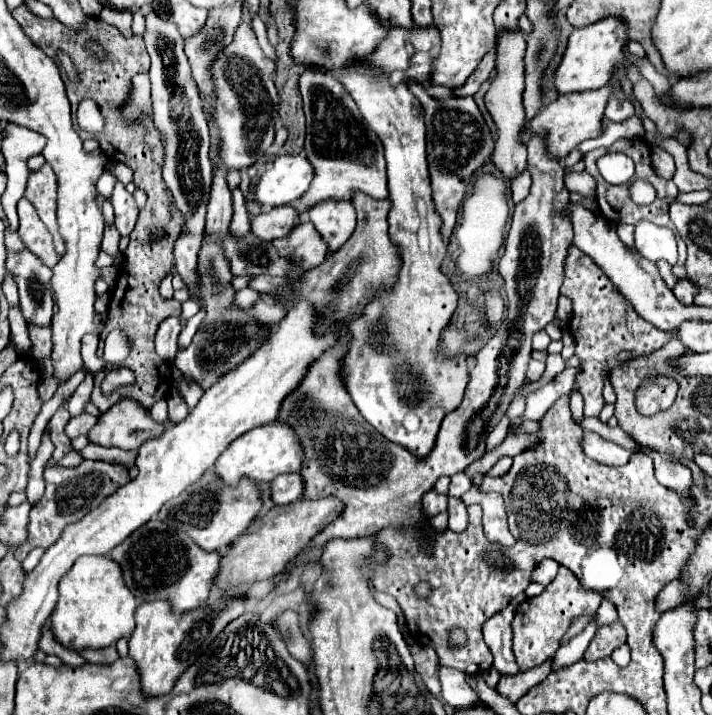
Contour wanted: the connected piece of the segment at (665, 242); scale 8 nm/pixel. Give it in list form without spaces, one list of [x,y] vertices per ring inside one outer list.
[[[645,219],[635,225],[635,249],[649,261],[663,259],[669,265],[677,263],[677,243],[673,231]]]

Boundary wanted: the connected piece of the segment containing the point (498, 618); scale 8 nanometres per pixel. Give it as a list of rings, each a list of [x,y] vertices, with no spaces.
[[[507,605],[503,611],[495,613],[487,623],[483,625],[483,637],[487,647],[493,653],[493,667],[501,675],[515,675],[519,673],[519,667],[515,663],[513,651],[511,651],[511,621],[515,615],[515,607]]]

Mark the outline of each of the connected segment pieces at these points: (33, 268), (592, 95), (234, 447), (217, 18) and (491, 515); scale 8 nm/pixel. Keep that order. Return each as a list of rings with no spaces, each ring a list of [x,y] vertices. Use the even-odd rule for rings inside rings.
[[[31,251],[11,253],[7,255],[7,269],[13,273],[19,285],[19,307],[27,323],[35,327],[51,325],[51,289],[49,277],[51,269],[45,267],[39,257],[31,255]]]
[[[607,85],[607,87],[595,89],[595,91],[581,91],[581,93],[559,95],[557,101],[549,103],[547,107],[543,107],[541,113],[529,123],[529,127],[523,129],[521,139],[527,141],[529,135],[533,131],[537,131],[537,133],[541,133],[547,139],[547,151],[551,153],[551,157],[563,159],[581,141],[599,137],[603,133],[603,111],[605,111],[605,105],[607,105],[609,97],[613,95],[613,91],[615,91],[615,85]]]
[[[271,421],[261,427],[255,427],[243,433],[215,463],[215,473],[225,479],[227,483],[239,483],[243,475],[253,479],[257,485],[273,481],[281,473],[295,473],[303,465],[303,445],[297,431],[283,421]]]
[[[233,5],[209,11],[209,19],[203,31],[185,41],[185,51],[193,69],[193,79],[207,95],[213,95],[213,83],[207,67],[211,59],[215,59],[215,55],[231,43],[239,21],[241,21],[241,7]]]
[[[473,485],[463,497],[467,505],[479,503],[483,507],[483,529],[487,539],[505,547],[513,546],[516,539],[510,533],[507,515],[505,515],[505,503],[499,493],[483,493],[479,485]]]

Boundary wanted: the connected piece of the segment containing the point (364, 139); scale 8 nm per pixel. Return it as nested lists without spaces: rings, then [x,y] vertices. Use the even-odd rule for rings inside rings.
[[[307,67],[299,77],[299,91],[303,97],[303,111],[305,111],[305,119],[307,119],[305,149],[307,149],[307,157],[311,159],[311,165],[315,167],[315,179],[311,181],[307,195],[301,197],[297,211],[303,213],[311,205],[315,205],[319,201],[327,201],[327,199],[351,199],[353,191],[367,193],[373,199],[385,199],[387,197],[387,177],[385,177],[383,147],[381,147],[377,135],[367,127],[367,123],[359,115],[353,99],[347,95],[347,91],[341,87],[341,83],[329,71],[323,71],[317,67]]]

